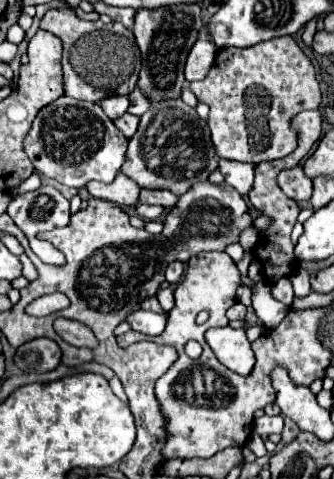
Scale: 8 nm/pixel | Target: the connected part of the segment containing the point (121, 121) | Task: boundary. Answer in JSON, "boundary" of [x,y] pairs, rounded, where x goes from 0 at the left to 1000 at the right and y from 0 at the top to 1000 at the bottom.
{"boundary":[[[368,238],[362,246],[344,251],[344,263],[380,284],[392,288],[404,276],[410,276],[410,263],[416,263],[416,246],[398,242],[398,238]]]}

